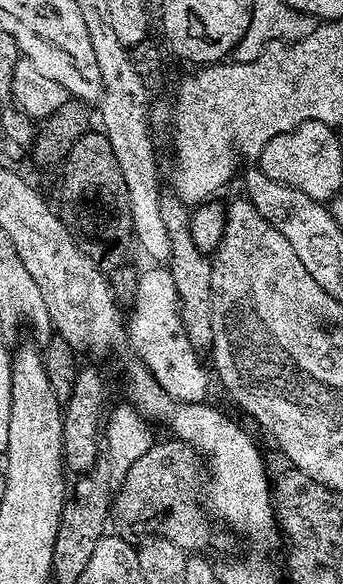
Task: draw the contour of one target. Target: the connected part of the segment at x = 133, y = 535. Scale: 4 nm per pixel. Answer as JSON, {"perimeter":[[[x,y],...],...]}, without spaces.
{"perimeter":[[[167,437],[163,443],[151,442],[148,453],[144,453],[144,457],[136,457],[136,465],[127,469],[121,479],[122,484],[119,487],[117,484],[112,495],[112,527],[121,539],[141,541],[156,534],[163,535],[194,553],[205,552],[202,550],[206,546],[215,547],[218,551],[228,551],[233,547],[235,532],[210,528],[211,516],[200,506],[204,460],[183,439]]]}

